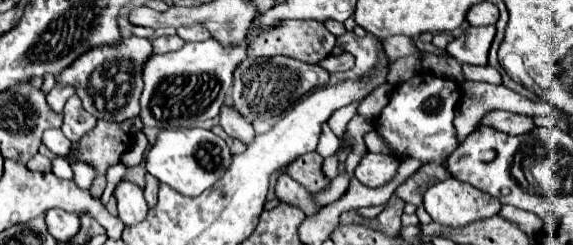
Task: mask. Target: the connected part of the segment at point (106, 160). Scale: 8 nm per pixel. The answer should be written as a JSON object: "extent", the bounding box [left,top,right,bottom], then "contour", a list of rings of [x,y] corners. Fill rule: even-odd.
{"extent":[75,120,131,198],"contour":[[[99,120],[95,132],[85,136],[85,140],[77,144],[75,160],[85,162],[97,170],[97,176],[89,188],[93,198],[101,198],[107,186],[105,178],[107,168],[119,164],[121,154],[127,150],[129,142],[131,142],[129,134],[125,134],[119,128],[119,124],[109,124],[105,120]]]}

